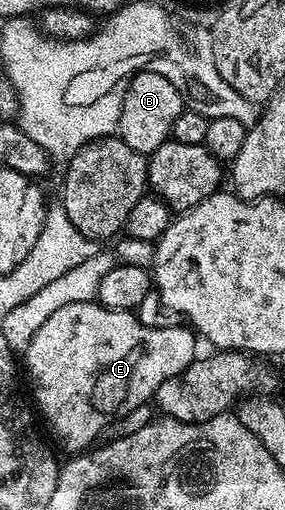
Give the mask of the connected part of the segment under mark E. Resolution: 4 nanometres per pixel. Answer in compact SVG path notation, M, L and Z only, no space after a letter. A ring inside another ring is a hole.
M93 300L71 302L71 306L55 310L51 318L47 318L47 322L35 330L35 338L31 338L23 353L24 371L26 368L34 380L36 411L39 416L41 411L42 418L49 423L50 430L57 435L58 442L69 454L80 454L94 443L92 440L108 424L143 407L148 400L150 403L167 378L175 378L175 374L187 370L187 366L191 366L191 362L199 356L196 339L198 337L194 329L189 326L152 328L143 326L143 322L139 322L133 312L111 310Z

